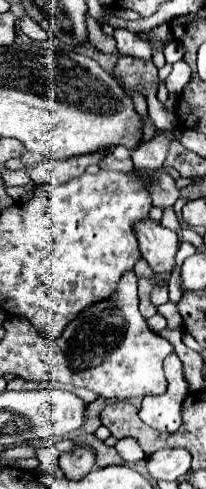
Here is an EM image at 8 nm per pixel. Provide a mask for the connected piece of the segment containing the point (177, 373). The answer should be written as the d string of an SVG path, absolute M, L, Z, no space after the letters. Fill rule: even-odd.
M175 352L165 358L163 368L169 382L167 392L161 396L145 396L139 416L147 426L159 432L175 432L181 424L183 402L189 394L189 386L183 374L183 362Z

